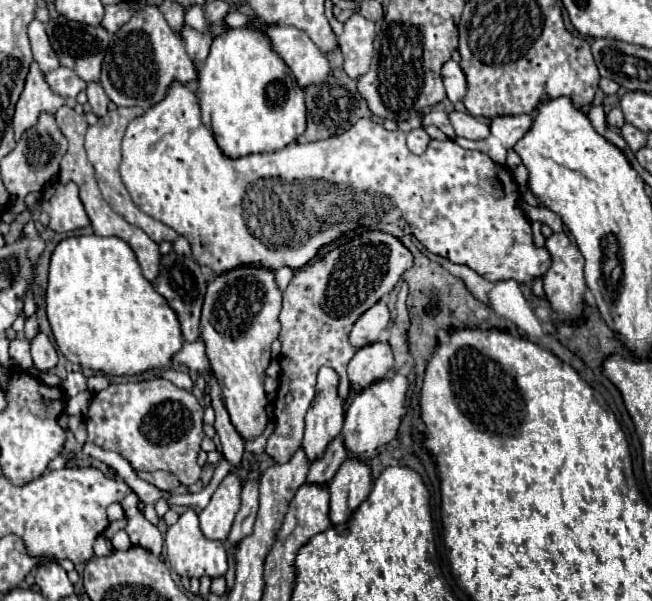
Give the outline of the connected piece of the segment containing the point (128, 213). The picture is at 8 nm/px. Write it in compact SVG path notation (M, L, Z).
M116 108L116 110L108 110L108 114L102 116L102 118L98 118L98 122L96 122L94 126L88 126L84 148L86 148L88 160L90 160L92 166L94 166L98 188L100 188L104 200L110 204L110 208L112 208L116 214L124 216L130 224L142 228L154 242L158 242L158 244L164 242L164 240L172 242L172 240L176 240L178 234L176 234L172 228L168 228L166 224L162 224L162 222L150 218L148 214L140 212L140 210L134 206L134 202L132 202L132 198L130 198L128 190L124 188L124 184L122 184L122 180L120 180L120 174L118 174L118 166L120 166L120 142L122 142L124 130L126 130L126 126L128 126L134 118L138 118L138 116L142 116L142 114L144 114L142 108Z

